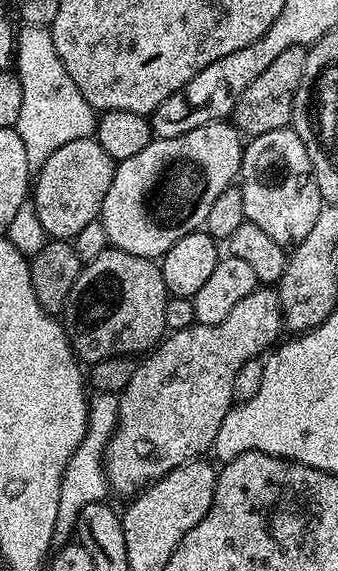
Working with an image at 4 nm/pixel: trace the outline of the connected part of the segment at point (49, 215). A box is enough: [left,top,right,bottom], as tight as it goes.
[29,137,116,241]

